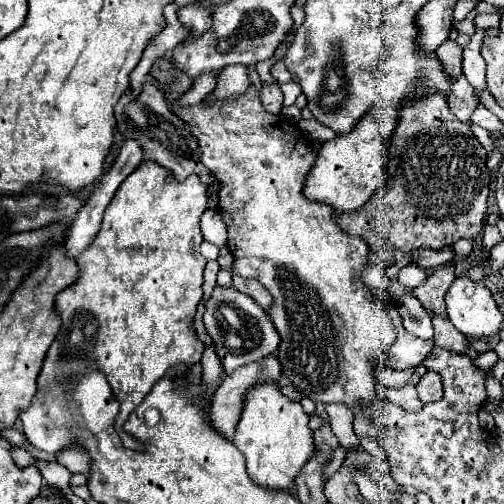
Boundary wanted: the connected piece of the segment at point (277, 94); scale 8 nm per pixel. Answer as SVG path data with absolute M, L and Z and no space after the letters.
M264 86L260 92L260 100L266 112L270 114L280 114L282 108L282 92L278 86Z

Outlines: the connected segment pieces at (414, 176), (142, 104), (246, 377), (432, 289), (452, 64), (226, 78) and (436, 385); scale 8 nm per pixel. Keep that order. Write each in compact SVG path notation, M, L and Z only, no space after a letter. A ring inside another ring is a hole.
M432 94L428 98L414 100L410 106L404 106L388 150L390 162L386 186L380 186L372 194L372 198L356 212L338 216L338 226L350 236L360 236L386 266L394 264L394 250L412 254L420 248L430 250L448 248L462 238L476 240L476 236L484 228L488 210L486 206L490 186L490 172L486 168L488 154L484 146L478 142L478 138L472 134L472 128L454 116L446 96Z
M146 84L138 98L132 98L132 94L126 92L122 96L122 100L116 104L114 116L118 120L118 130L124 134L124 138L134 138L142 144L144 160L154 160L158 164L164 164L166 168L170 168L174 172L174 178L178 182L186 180L190 174L196 174L200 178L200 182L206 186L210 186L214 182L210 170L200 162L198 142L192 136L190 128L186 126L186 122L180 116L172 114L172 110L166 104L164 94L156 86Z
M268 356L254 364L238 368L234 374L226 376L212 398L210 406L210 426L222 434L226 440L234 438L238 420L242 416L246 390L264 382L280 380L280 362L276 356Z
M440 268L432 274L428 274L428 280L414 288L412 294L422 302L424 310L432 316L446 316L444 310L444 296L454 282L454 268Z
M446 40L446 42L436 50L436 56L442 60L444 70L450 72L450 76L458 78L458 76L462 74L462 62L460 62L462 46L460 46L456 40Z
M232 64L220 72L216 88L205 101L211 104L216 100L238 96L238 94L246 92L250 86L252 86L252 82L250 82L250 76L248 76L248 66Z
M428 370L416 388L422 402L436 402L442 398L442 378L436 372Z

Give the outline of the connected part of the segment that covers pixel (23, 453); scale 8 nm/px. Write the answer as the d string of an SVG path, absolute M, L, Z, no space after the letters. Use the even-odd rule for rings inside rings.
M16 445L12 448L11 456L14 462L20 467L26 467L35 463L35 459L30 453Z

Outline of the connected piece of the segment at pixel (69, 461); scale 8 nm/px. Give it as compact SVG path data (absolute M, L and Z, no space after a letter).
M82 446L62 448L62 452L56 454L56 462L66 466L72 474L84 474L86 478L90 476L92 460L90 460L90 454Z

